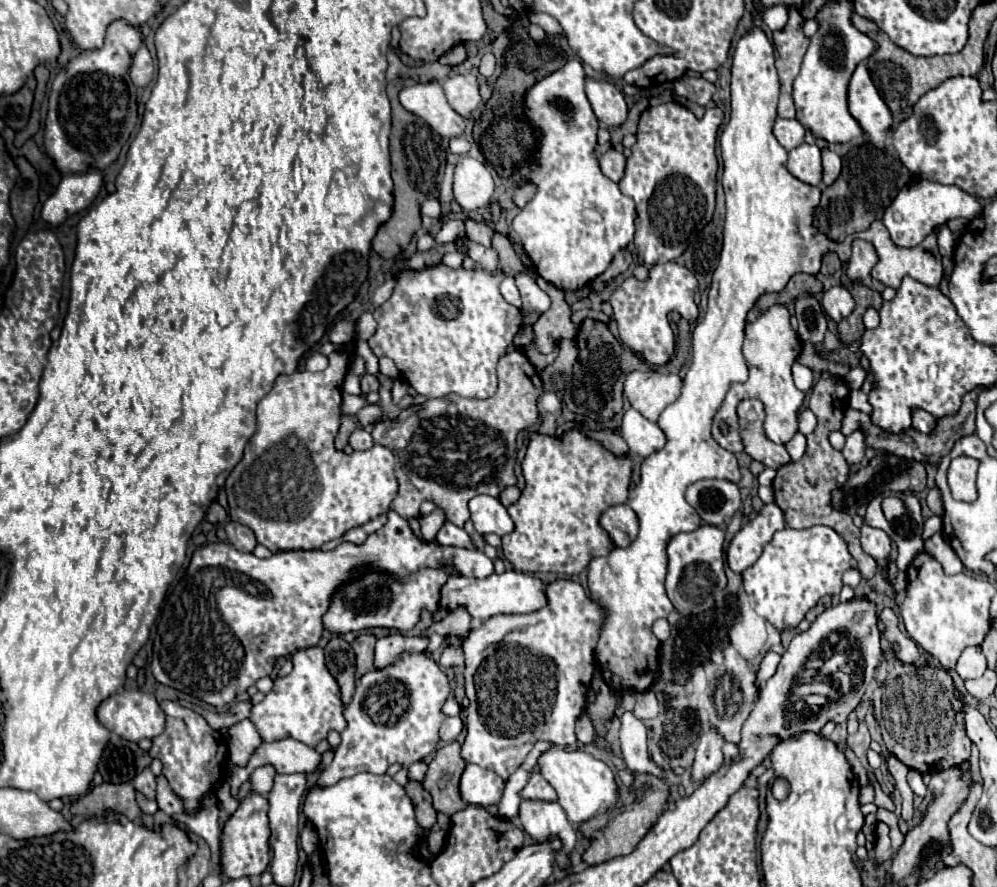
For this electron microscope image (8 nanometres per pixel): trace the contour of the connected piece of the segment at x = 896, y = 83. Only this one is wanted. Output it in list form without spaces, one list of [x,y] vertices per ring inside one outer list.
[[[853,14],[853,24],[877,42],[877,52],[867,58],[867,68],[869,68],[873,84],[879,86],[879,94],[883,96],[883,100],[891,108],[891,112],[903,112],[903,110],[911,108],[919,100],[919,96],[923,96],[931,88],[937,88],[947,78],[959,74],[961,66],[959,66],[957,58],[951,56],[951,54],[947,54],[947,56],[929,56],[929,58],[913,56],[907,50],[893,44],[891,38],[885,32],[881,32],[875,24],[871,24],[871,20],[863,20],[861,16]]]

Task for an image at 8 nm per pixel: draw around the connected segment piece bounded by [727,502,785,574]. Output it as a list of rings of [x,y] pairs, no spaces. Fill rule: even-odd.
[[[775,502],[765,504],[759,510],[759,514],[747,520],[729,542],[727,546],[729,568],[741,574],[761,556],[763,548],[769,544],[773,534],[783,528],[785,528],[785,518],[783,518],[781,508]]]

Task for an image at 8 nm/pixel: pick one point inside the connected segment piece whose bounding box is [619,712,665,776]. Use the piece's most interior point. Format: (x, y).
(633, 735)

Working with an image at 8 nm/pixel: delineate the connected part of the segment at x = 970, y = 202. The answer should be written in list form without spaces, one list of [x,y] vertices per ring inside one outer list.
[[[917,180],[911,186],[905,186],[895,196],[891,206],[883,214],[883,224],[889,230],[889,236],[895,246],[913,248],[913,246],[919,246],[939,224],[945,224],[953,218],[973,220],[979,214],[981,214],[981,202],[975,196],[963,192],[961,188],[943,186],[931,180]]]

